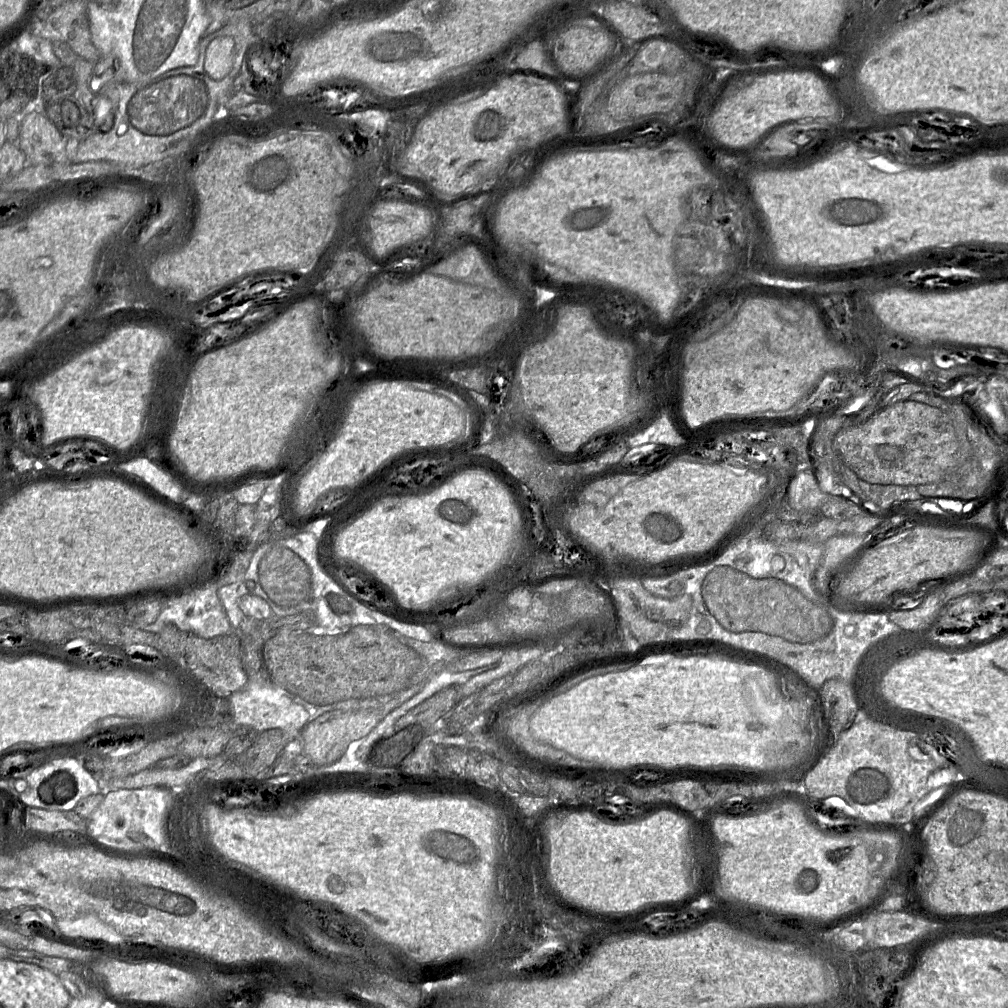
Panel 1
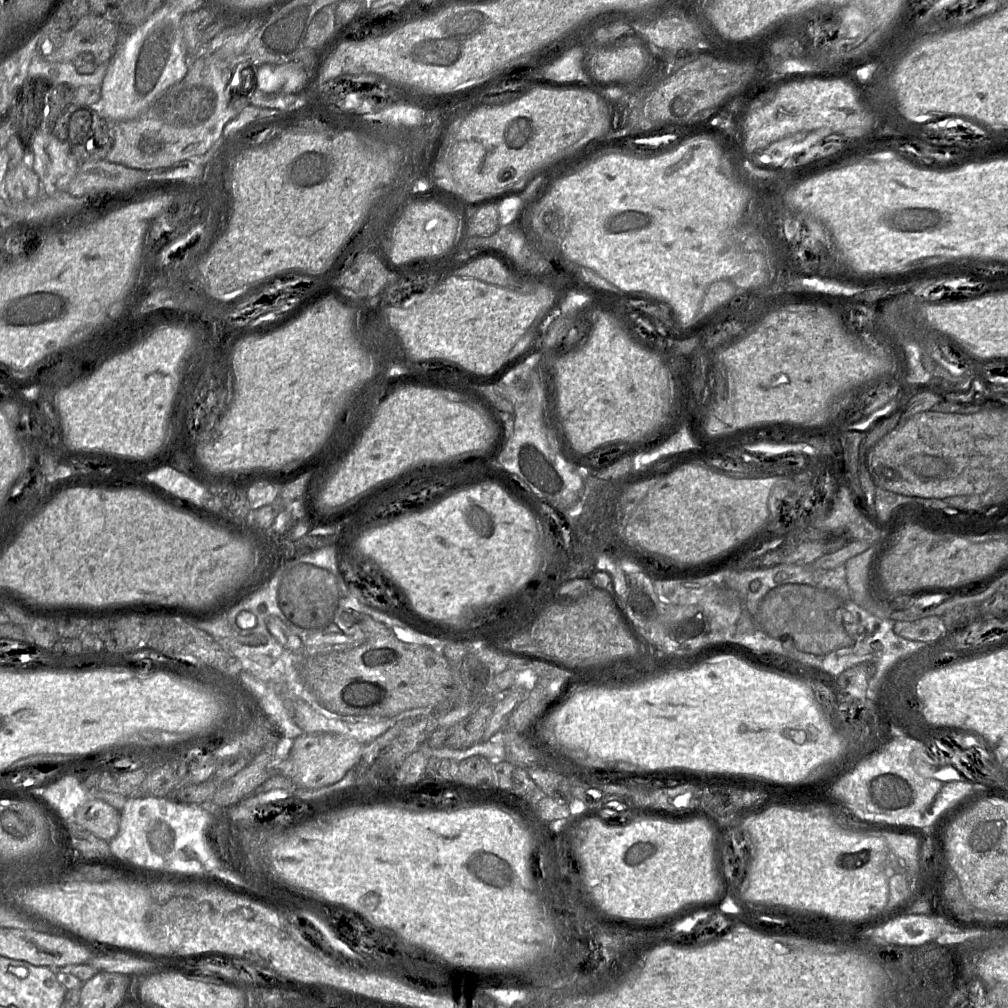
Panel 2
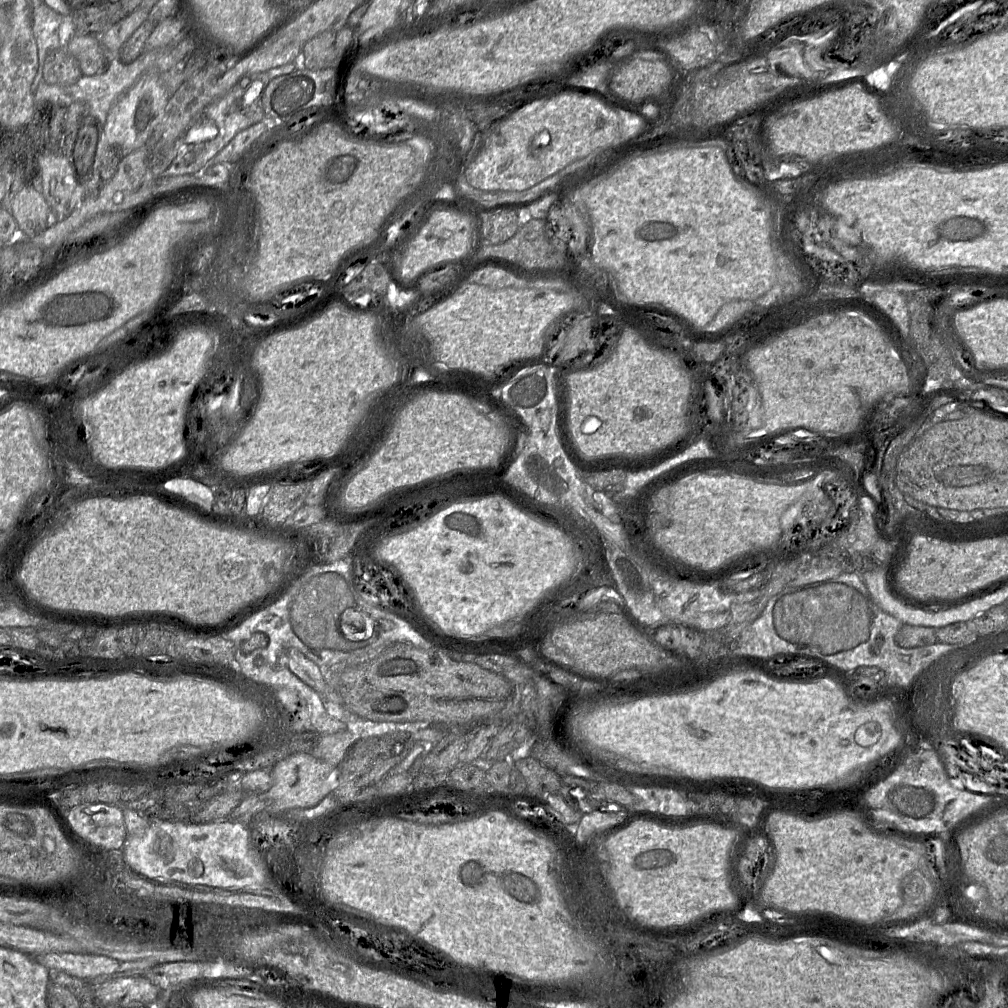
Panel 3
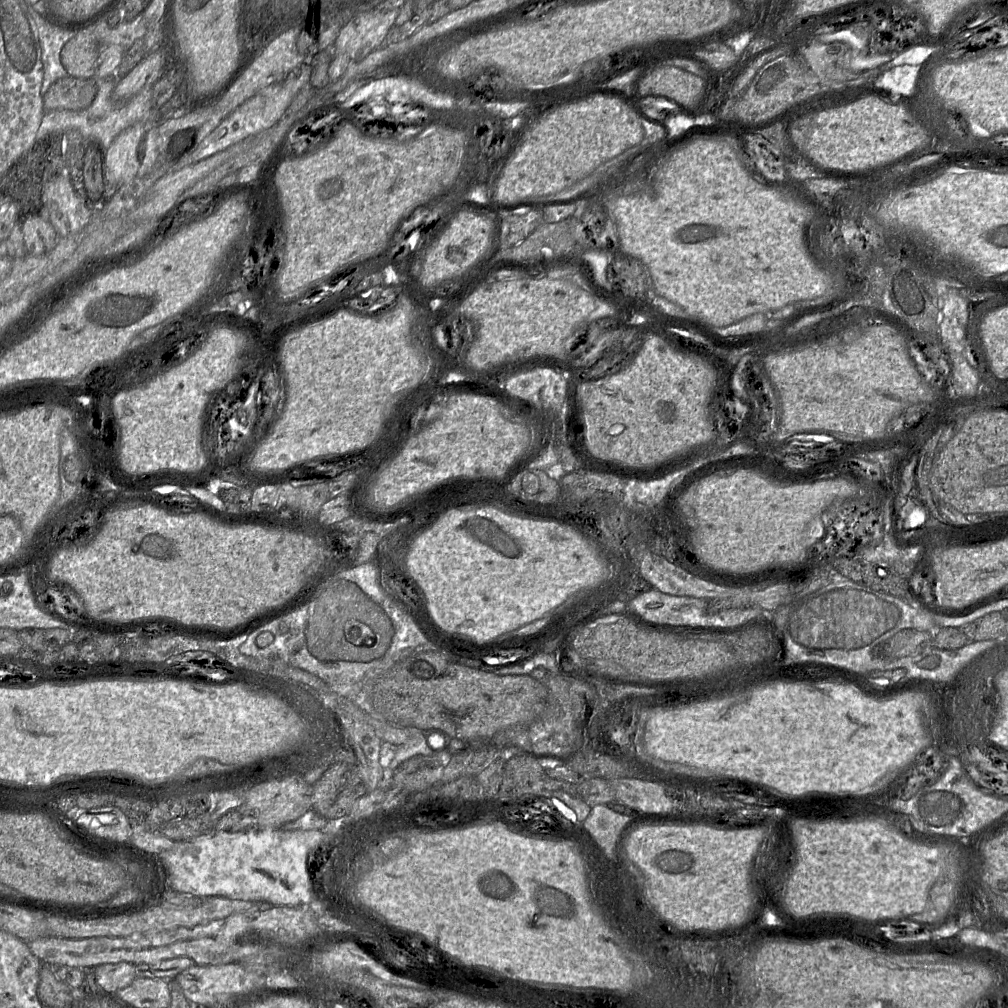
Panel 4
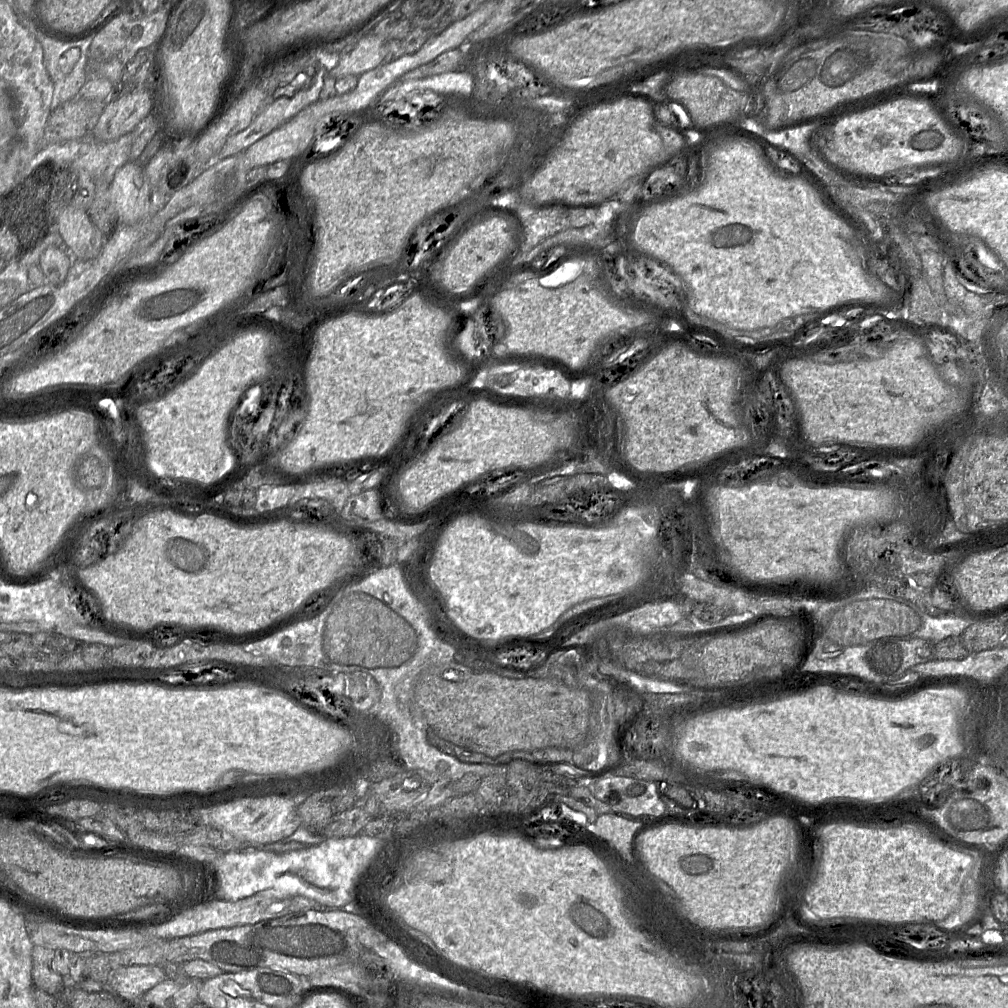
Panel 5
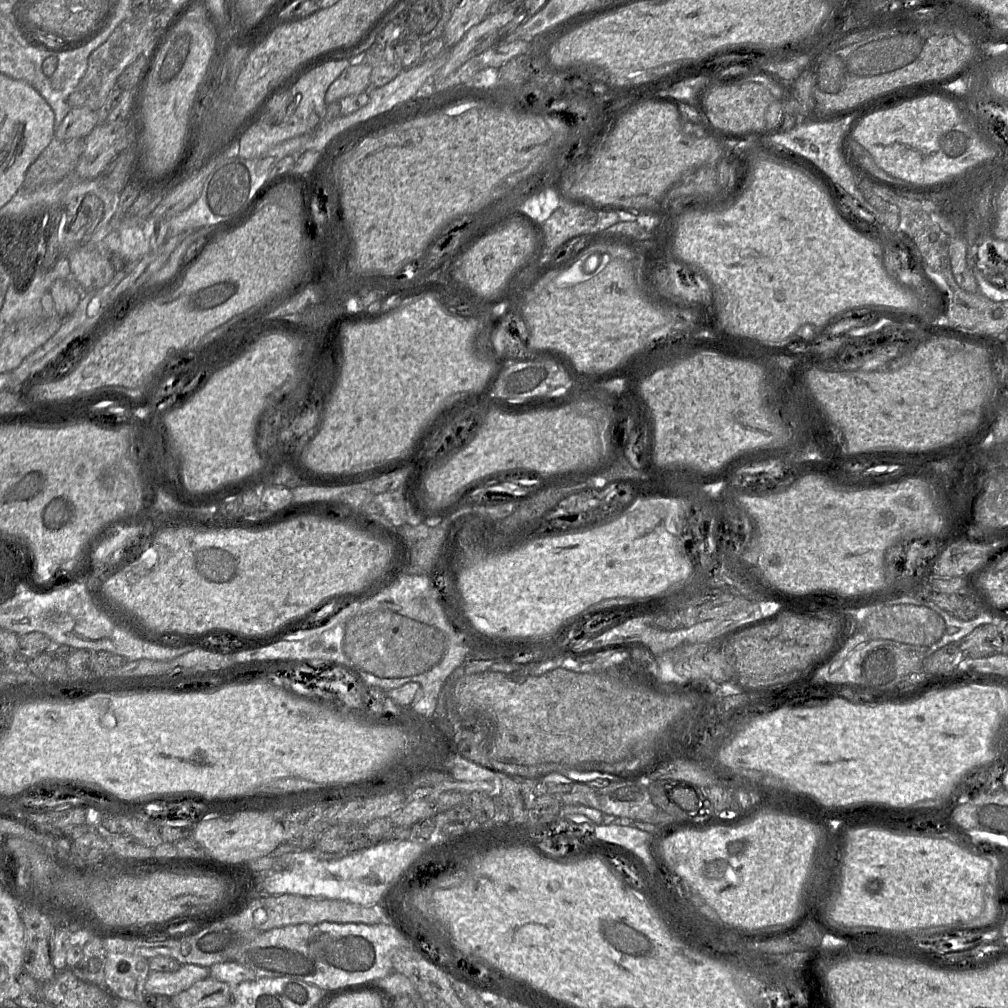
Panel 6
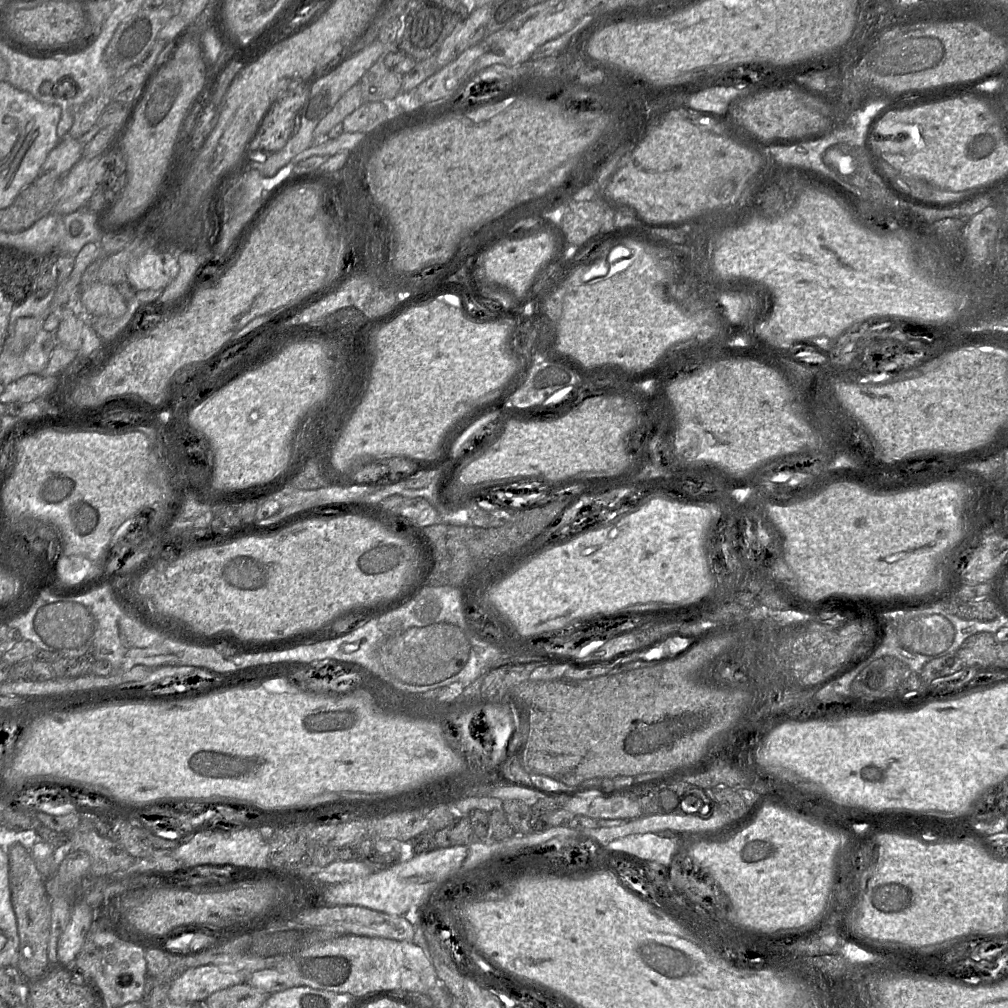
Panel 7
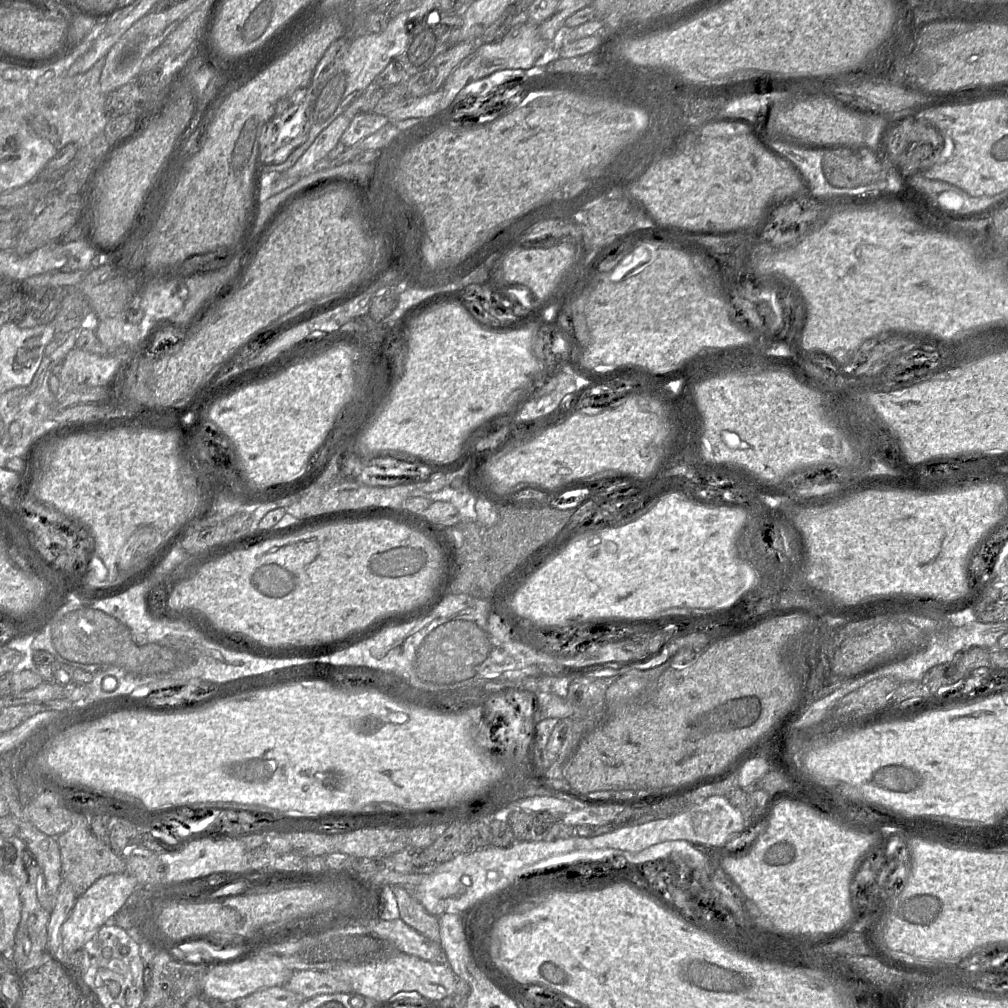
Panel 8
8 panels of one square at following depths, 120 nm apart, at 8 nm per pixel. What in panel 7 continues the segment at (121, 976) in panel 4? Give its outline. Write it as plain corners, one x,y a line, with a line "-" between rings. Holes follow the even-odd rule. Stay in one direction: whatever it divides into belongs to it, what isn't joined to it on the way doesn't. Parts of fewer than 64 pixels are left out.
234,965
192,967
174,980
168,995
177,1004
205,1001
216,991
246,983
251,973

